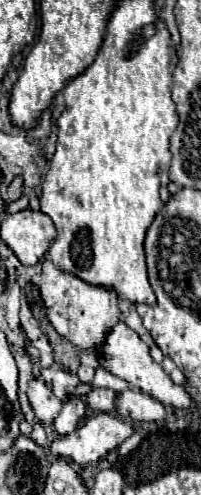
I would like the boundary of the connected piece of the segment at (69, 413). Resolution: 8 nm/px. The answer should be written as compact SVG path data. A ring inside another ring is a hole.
M70 397L70 399L64 403L60 415L58 415L56 421L54 421L54 429L56 429L56 433L66 435L66 433L74 431L76 425L78 425L78 421L82 419L84 411L86 411L86 403L84 403L84 399L82 399L82 397Z

